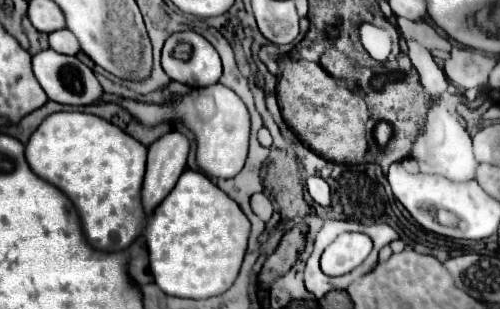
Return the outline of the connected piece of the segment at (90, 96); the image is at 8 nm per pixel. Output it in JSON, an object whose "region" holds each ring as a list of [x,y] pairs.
{"region":[[[51,49],[41,51],[33,55],[33,73],[41,83],[43,91],[47,93],[47,97],[63,105],[77,105],[77,107],[91,105],[91,103],[97,103],[103,95],[103,87],[97,81],[95,73],[85,63],[81,63],[77,57],[71,57],[71,55],[61,55]]]}

